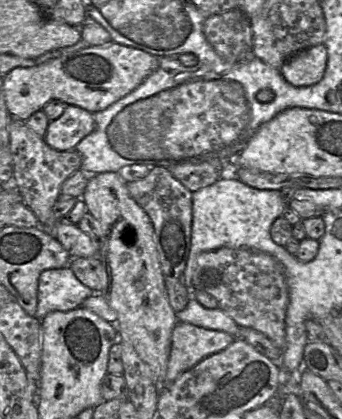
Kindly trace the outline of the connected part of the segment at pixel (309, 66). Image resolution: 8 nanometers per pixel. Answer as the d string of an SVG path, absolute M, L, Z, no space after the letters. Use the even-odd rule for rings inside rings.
M318 44L289 58L279 71L283 78L293 86L311 86L323 78L326 65L326 47L324 44Z

